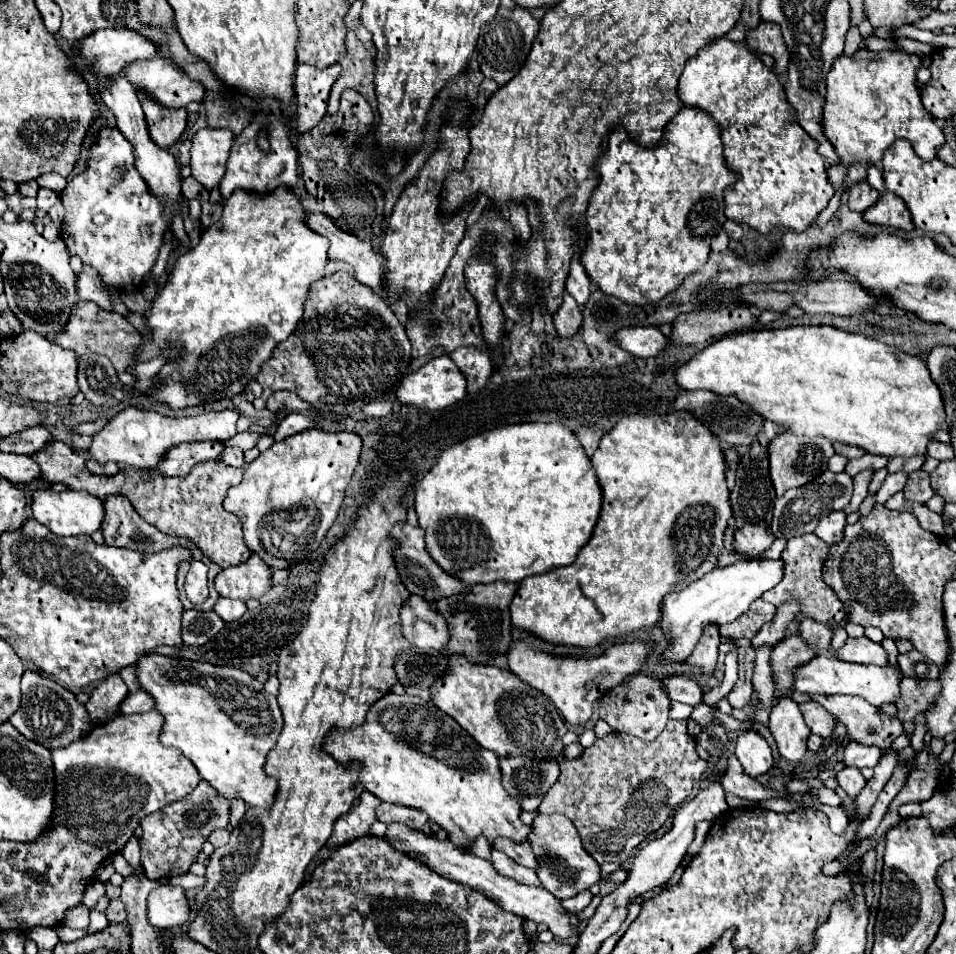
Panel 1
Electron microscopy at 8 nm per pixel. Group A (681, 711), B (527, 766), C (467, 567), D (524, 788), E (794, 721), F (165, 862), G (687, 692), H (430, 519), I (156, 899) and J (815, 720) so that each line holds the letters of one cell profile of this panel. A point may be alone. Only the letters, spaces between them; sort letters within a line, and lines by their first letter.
A
B D
C H
E
F
G
I
J

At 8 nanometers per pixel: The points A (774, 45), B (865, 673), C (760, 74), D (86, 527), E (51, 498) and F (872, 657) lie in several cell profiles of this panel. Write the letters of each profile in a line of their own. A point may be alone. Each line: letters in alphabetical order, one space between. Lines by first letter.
A
B
C
D E
F

